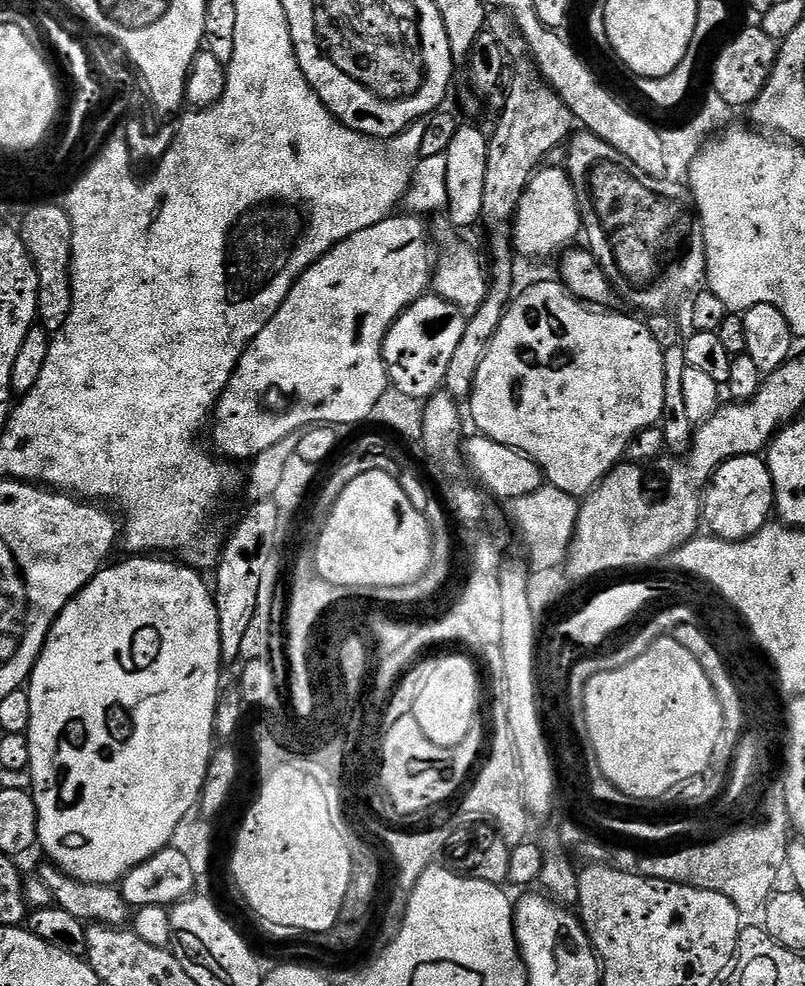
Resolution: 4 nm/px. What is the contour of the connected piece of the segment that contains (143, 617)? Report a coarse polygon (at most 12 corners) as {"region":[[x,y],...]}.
{"region":[[112,562],[26,685],[45,857],[119,885],[199,805],[194,569]]}

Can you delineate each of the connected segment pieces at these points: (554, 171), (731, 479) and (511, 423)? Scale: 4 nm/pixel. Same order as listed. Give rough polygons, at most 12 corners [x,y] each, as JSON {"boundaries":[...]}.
{"boundaries":[[[541,167],[516,212],[519,255],[577,243],[580,200],[563,167]],[[759,455],[712,473],[702,520],[726,541],[757,536],[776,491]],[[517,295],[475,431],[583,498],[663,421],[643,319]]]}

